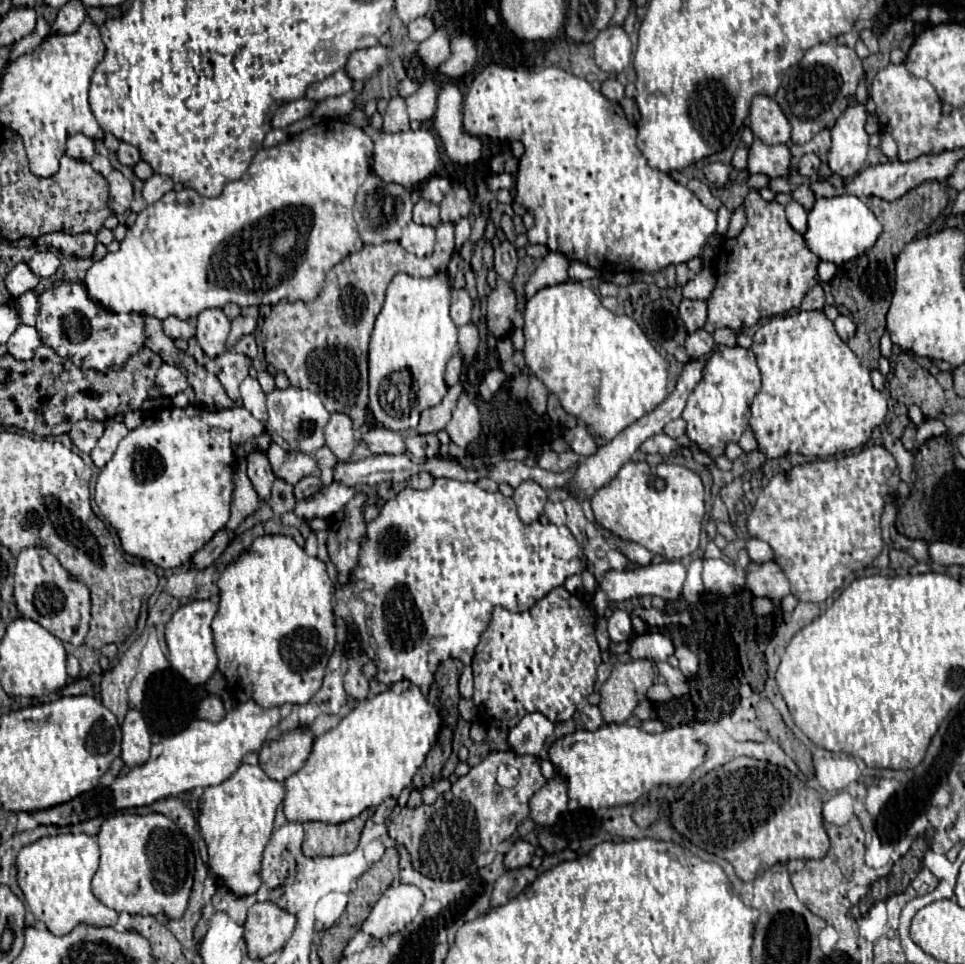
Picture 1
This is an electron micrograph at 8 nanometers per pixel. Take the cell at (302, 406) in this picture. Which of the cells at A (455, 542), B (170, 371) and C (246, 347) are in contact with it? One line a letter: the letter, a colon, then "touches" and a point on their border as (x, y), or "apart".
A: apart
B: apart
C: apart

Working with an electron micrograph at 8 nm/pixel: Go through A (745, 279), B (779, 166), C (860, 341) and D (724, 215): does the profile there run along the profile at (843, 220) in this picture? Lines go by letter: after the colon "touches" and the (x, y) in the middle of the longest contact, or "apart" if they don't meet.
A: touches (809, 249)
B: apart
C: touches (875, 240)
D: apart

